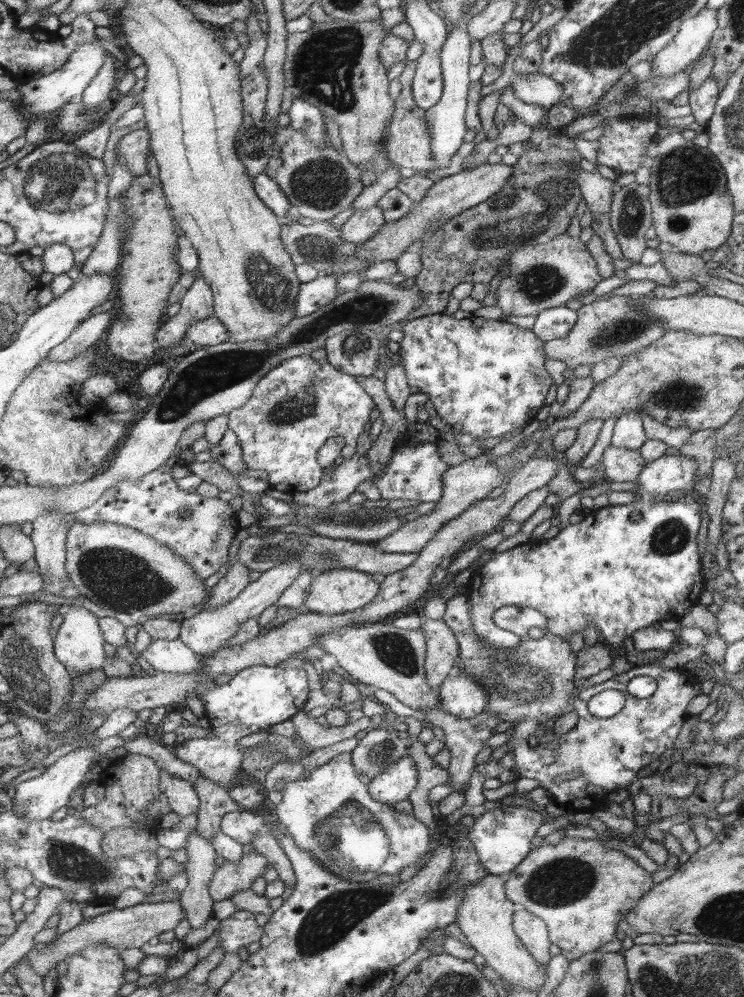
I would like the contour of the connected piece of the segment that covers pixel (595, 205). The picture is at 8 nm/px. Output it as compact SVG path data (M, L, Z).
M582 167L579 169L577 183L584 202L587 204L587 209L592 214L592 230L594 230L594 234L598 234L602 238L606 252L611 257L623 258L621 244L617 241L616 233L612 230L609 221L609 212L614 196L614 181L602 177L599 172L588 173Z

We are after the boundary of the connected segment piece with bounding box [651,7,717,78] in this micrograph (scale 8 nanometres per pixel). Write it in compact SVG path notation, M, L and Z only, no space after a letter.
M704 7L696 18L687 18L671 44L653 58L651 67L654 76L675 76L692 66L709 48L717 27L716 15L715 9Z

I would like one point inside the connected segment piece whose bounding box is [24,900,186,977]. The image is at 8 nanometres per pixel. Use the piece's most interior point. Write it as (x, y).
(131, 927)

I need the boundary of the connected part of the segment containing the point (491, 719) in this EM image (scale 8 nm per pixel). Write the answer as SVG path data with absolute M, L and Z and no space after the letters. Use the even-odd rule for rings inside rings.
M428 709L425 712L425 718L438 728L444 731L442 740L448 750L450 750L451 758L448 766L450 782L454 784L454 791L464 793L464 784L469 784L471 772L475 768L474 757L480 752L486 741L494 734L492 730L498 726L499 720L495 714L484 711L477 714L474 718L458 718L453 714L444 712L440 709Z

